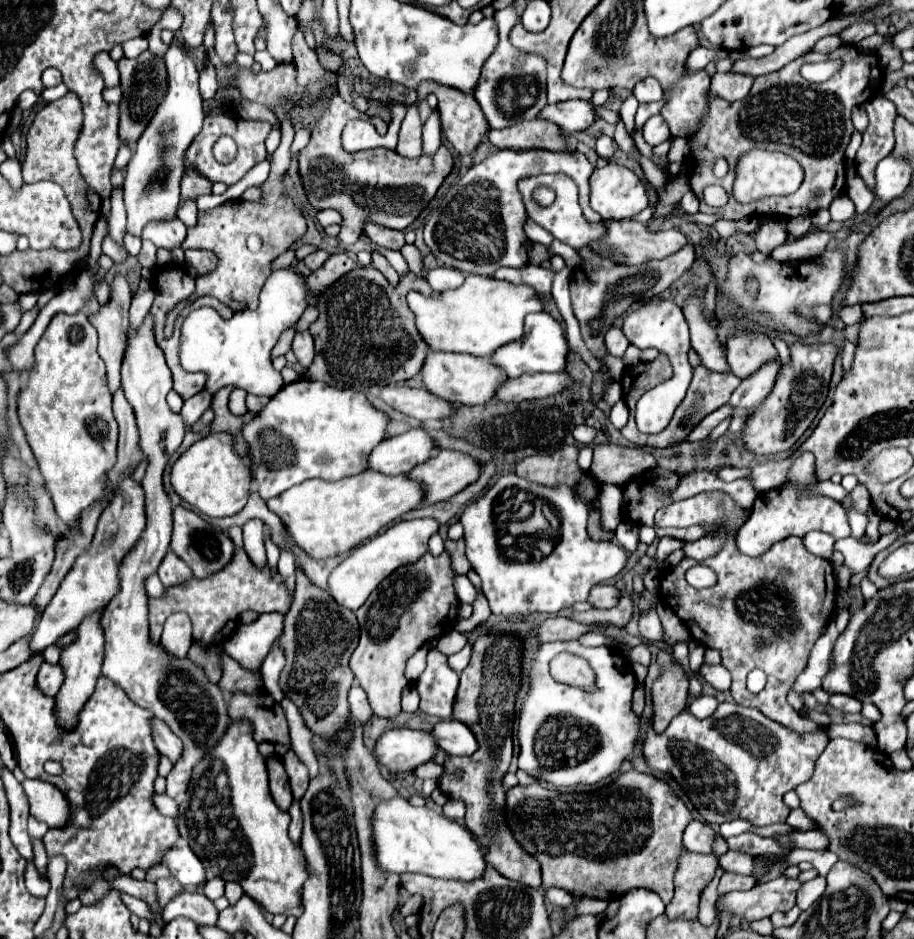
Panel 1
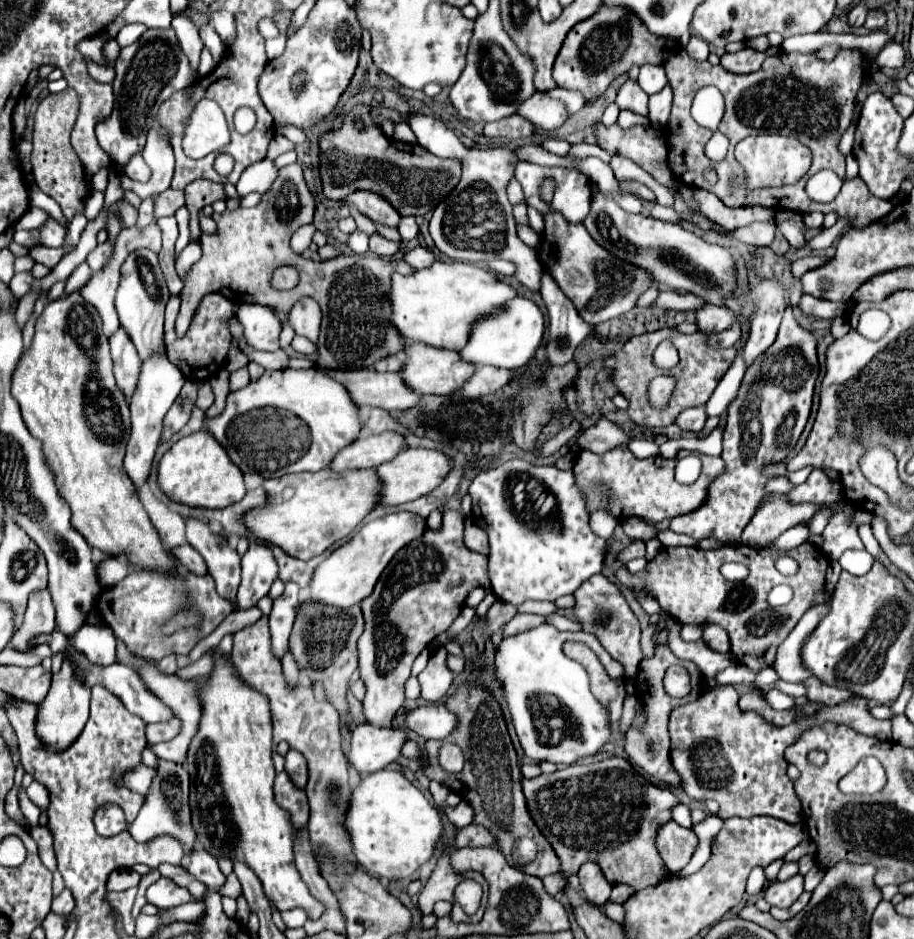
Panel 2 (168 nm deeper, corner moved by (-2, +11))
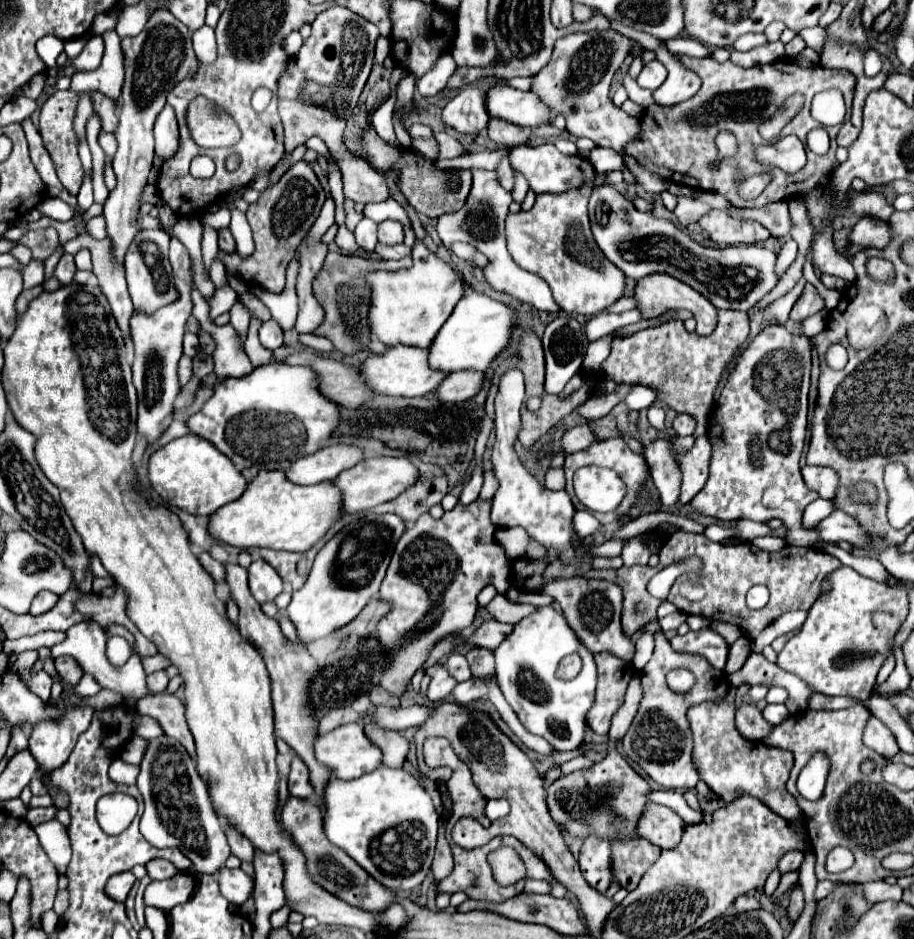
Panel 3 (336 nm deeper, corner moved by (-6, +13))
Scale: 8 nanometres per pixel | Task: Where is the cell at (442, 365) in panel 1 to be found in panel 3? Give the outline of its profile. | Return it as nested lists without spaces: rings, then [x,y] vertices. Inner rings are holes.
[[[395,345],[389,347],[385,355],[371,355],[365,359],[359,369],[365,375],[365,381],[369,387],[373,387],[379,395],[393,395],[393,397],[421,397],[435,391],[443,379],[449,375],[445,371],[433,369],[427,361],[427,349],[421,347],[409,347],[409,345]]]

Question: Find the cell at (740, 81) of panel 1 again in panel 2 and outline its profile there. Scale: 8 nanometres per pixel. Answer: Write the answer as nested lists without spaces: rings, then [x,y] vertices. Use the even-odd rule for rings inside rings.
[[[747,47],[737,53],[725,53],[721,57],[721,65],[733,73],[751,73],[763,65],[763,61],[767,59],[767,53],[777,53],[777,47],[769,47],[767,51],[755,51]]]

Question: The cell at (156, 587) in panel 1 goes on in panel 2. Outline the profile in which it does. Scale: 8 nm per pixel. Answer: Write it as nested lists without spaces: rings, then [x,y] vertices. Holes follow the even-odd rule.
[[[103,559],[97,563],[97,575],[99,575],[99,583],[101,587],[111,587],[117,585],[127,573],[129,573],[129,565],[123,559]]]

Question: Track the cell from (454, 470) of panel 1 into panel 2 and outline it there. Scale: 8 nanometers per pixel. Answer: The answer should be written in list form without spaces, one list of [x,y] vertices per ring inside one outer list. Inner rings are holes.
[[[405,449],[395,457],[395,461],[385,461],[375,469],[377,479],[381,481],[381,493],[379,493],[379,507],[391,507],[391,505],[401,505],[405,501],[413,501],[415,497],[421,497],[429,491],[433,491],[447,471],[451,469],[449,457],[445,457],[441,451],[431,451],[431,449]]]

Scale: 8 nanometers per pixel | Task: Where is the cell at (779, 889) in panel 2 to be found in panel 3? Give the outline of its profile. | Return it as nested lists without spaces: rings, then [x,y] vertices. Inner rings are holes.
[[[795,885],[795,887],[789,891],[789,905],[787,905],[787,915],[789,915],[791,921],[795,921],[795,919],[801,915],[803,905],[805,905],[805,901],[803,901],[803,891],[801,891],[799,885]]]

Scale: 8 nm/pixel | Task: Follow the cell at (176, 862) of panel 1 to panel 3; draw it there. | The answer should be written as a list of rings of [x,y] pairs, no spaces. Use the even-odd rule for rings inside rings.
[[[221,867],[217,871],[217,883],[221,889],[221,895],[237,905],[243,905],[247,901],[247,897],[253,891],[253,881],[247,873],[243,873],[241,869],[227,869]]]

